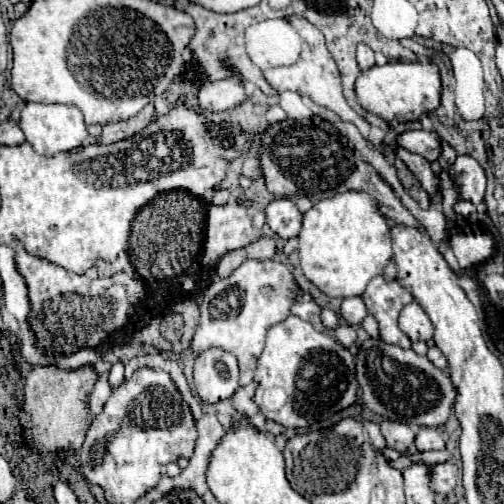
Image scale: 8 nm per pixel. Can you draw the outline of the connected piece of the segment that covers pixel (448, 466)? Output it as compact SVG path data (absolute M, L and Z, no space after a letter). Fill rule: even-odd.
M453 462L431 466L431 490L439 496L449 496L457 488L459 466Z

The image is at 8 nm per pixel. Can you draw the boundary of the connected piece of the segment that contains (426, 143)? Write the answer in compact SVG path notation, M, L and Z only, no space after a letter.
M409 130L397 136L397 144L409 152L415 152L427 160L437 160L441 152L439 140L427 130Z

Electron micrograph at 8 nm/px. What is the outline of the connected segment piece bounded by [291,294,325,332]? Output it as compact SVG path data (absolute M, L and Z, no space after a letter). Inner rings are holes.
M303 294L303 296L293 304L293 308L291 308L291 312L293 312L295 316L299 316L299 318L305 320L305 322L309 322L315 330L323 332L325 326L321 324L319 310L321 310L321 308L315 304L315 300L313 300L309 294Z

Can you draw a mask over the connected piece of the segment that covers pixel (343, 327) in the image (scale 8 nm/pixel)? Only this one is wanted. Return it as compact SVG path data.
M341 322L341 324L335 328L335 338L337 338L345 348L349 348L349 346L355 344L355 340L357 340L357 332L355 332L353 326Z

